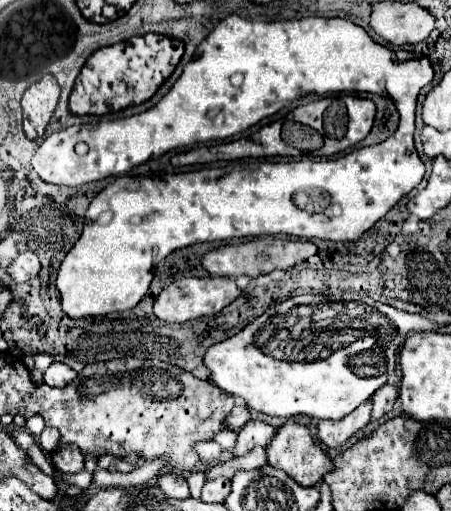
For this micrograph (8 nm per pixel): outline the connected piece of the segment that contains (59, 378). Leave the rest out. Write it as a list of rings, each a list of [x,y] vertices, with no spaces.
[[[53,363],[47,371],[45,371],[45,375],[43,375],[43,379],[45,379],[45,383],[49,385],[49,387],[65,387],[65,385],[69,385],[71,381],[75,381],[75,377],[77,377],[77,371],[73,371],[69,365],[65,365],[65,363]]]

